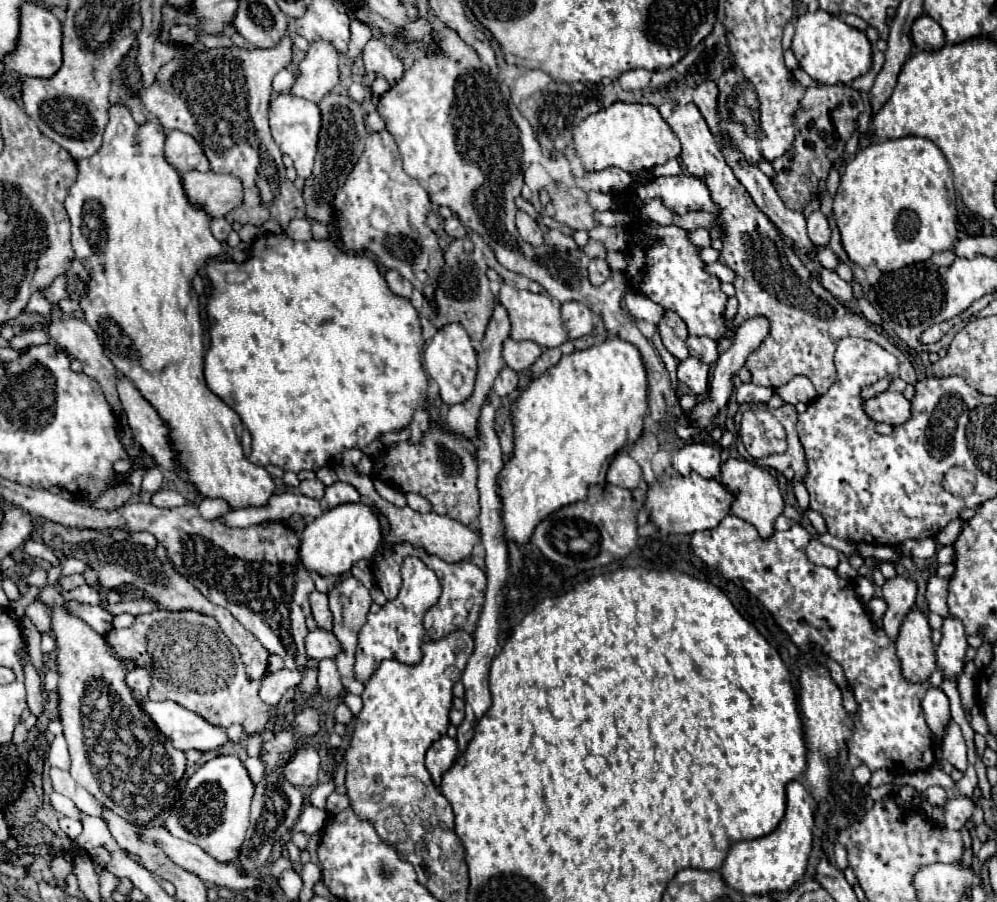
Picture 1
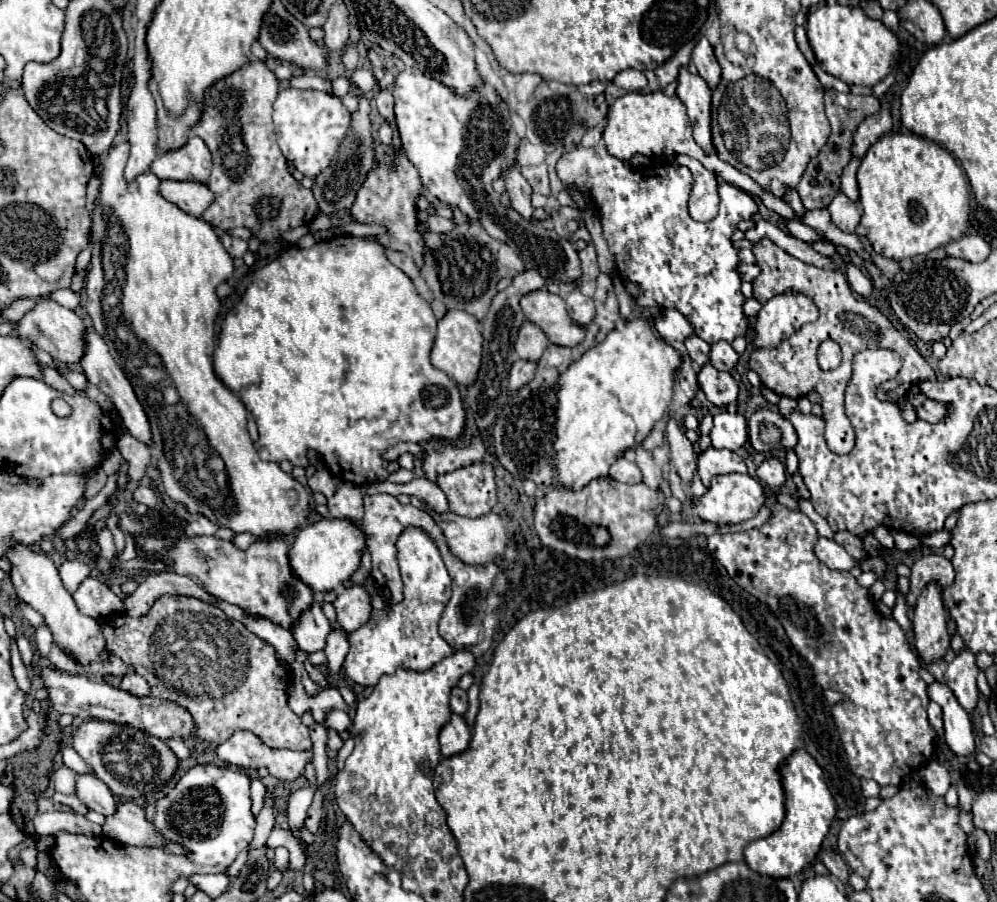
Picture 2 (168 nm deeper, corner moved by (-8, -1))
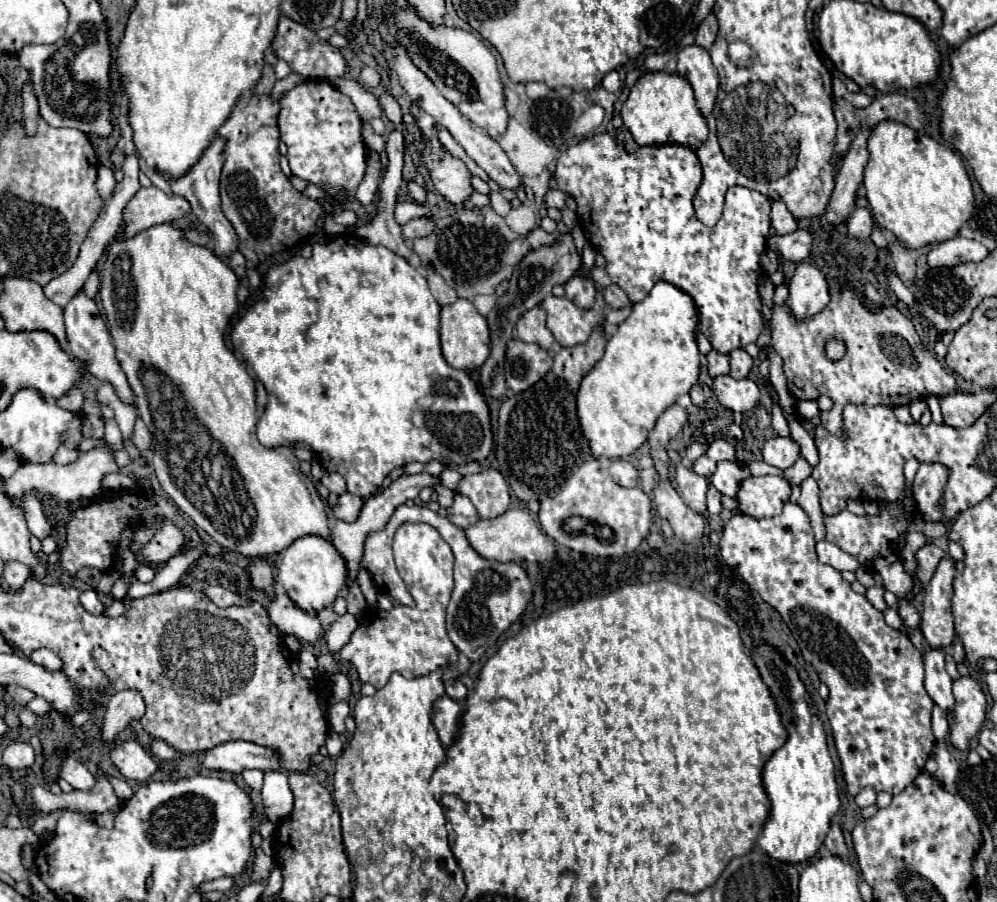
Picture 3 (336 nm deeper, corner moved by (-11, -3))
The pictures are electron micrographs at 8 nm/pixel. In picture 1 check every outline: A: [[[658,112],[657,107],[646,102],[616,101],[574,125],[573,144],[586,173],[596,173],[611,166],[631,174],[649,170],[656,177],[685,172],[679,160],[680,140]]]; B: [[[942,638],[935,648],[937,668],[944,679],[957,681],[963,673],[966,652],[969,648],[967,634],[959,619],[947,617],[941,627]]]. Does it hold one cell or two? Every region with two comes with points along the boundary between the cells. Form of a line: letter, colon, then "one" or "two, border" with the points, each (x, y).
A: two, border (678, 158), (669, 158), (662, 164), (656, 165), (650, 171)
B: one

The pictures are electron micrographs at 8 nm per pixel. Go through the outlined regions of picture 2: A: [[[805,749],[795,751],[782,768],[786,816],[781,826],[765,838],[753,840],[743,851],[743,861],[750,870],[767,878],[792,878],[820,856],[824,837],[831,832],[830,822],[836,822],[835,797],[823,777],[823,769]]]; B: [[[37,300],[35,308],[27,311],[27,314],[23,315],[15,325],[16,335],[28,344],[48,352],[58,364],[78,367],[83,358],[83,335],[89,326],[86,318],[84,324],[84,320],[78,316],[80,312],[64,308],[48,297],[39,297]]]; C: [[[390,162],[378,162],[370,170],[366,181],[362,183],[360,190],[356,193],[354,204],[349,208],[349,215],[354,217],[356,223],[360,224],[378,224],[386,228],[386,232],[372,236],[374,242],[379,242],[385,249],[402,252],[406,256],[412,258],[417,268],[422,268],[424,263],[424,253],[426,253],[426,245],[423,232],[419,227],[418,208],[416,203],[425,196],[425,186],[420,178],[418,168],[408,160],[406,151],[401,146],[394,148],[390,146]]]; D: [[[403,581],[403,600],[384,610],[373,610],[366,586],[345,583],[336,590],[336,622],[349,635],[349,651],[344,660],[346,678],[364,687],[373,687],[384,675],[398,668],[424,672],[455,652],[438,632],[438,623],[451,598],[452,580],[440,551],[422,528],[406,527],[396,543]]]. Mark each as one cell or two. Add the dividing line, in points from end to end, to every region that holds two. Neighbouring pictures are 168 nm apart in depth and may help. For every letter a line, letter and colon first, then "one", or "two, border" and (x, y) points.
A: one
B: one
C: one
D: two, border (373, 610), (368, 619), (349, 635)

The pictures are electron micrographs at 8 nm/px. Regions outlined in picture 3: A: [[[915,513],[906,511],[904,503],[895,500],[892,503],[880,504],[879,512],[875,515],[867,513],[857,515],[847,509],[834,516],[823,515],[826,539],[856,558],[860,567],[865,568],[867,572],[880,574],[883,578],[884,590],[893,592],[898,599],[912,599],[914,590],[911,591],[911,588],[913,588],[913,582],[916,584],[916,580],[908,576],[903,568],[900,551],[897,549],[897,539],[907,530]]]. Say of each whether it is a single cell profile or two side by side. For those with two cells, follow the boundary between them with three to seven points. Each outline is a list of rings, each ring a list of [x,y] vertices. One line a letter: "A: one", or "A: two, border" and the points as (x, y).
A: one

